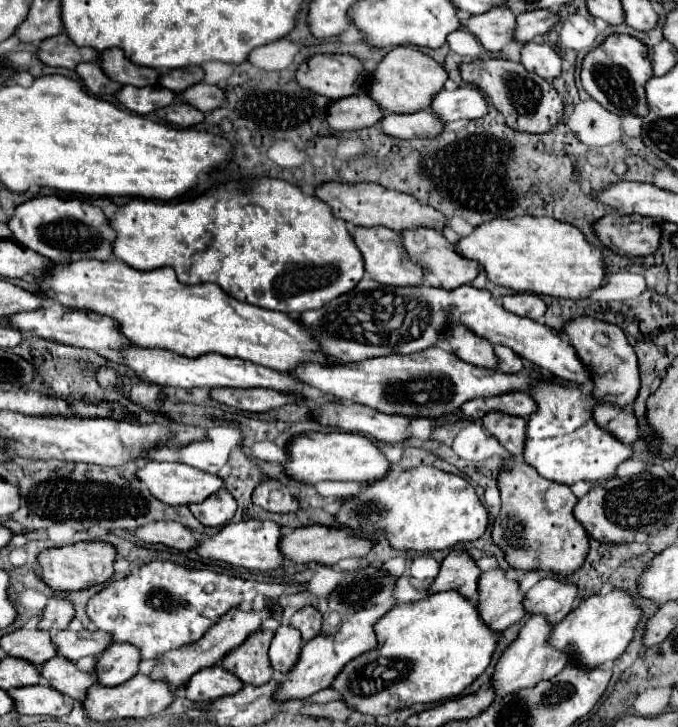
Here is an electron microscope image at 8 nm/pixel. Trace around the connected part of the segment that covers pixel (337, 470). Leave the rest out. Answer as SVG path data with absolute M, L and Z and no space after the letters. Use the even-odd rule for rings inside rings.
M305 432L295 436L287 448L287 462L283 464L285 474L303 484L317 484L323 480L353 480L373 482L383 478L389 470L385 454L365 436L349 432Z

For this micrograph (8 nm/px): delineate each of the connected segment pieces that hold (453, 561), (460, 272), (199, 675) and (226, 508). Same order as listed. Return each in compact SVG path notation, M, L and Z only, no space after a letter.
M453 550L445 556L441 562L441 572L429 586L429 594L445 592L445 590L457 590L467 600L477 598L477 580L481 570L477 568L475 560L461 550Z
M415 228L415 230L401 232L401 236L403 236L403 244L405 244L409 258L423 266L425 276L427 276L425 278L427 286L435 286L435 288L443 288L443 290L455 290L463 284L471 284L475 280L475 276L479 274L479 264L475 260L463 258L463 254L459 254L455 250L455 244L451 244L439 230Z
M211 666L195 672L185 686L185 696L191 702L211 702L227 694L237 694L243 688L237 676L221 666Z
M221 488L211 498L203 500L201 504L191 504L189 508L203 526L223 526L233 518L237 502L225 488Z

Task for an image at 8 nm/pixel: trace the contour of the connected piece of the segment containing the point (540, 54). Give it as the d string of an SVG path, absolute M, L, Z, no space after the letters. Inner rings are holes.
M527 42L521 48L521 64L527 72L539 74L545 80L553 80L563 74L561 58L549 44L535 44Z

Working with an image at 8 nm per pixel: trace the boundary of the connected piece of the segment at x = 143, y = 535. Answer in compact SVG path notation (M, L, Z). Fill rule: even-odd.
M151 522L133 530L135 538L147 544L163 544L177 550L191 550L197 544L193 532L179 522Z

